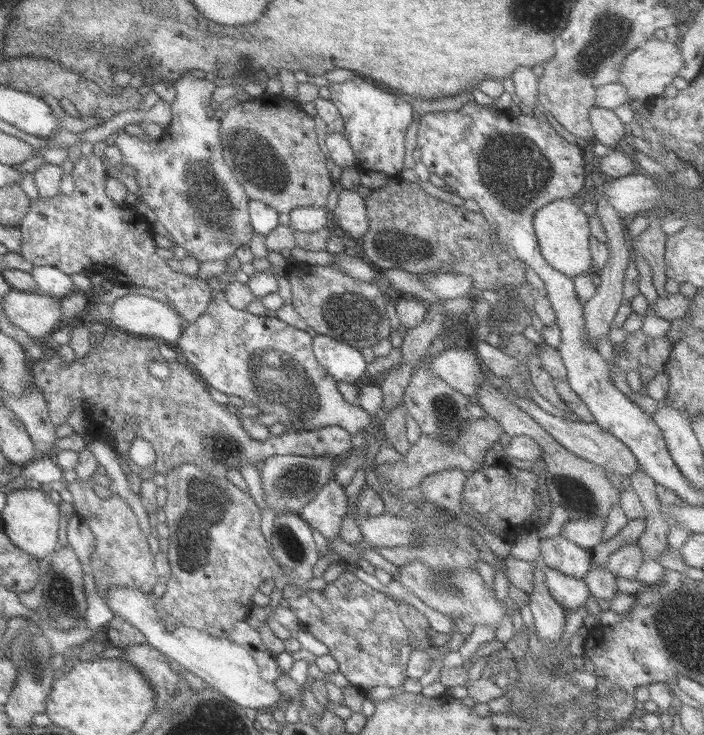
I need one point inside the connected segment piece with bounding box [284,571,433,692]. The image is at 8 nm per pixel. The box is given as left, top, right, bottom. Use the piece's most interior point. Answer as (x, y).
(366, 632)

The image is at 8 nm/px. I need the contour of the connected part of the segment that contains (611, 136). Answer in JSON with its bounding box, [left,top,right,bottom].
[589,107,626,150]

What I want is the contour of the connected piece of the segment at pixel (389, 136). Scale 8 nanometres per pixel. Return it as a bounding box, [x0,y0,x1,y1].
[330,77,413,181]

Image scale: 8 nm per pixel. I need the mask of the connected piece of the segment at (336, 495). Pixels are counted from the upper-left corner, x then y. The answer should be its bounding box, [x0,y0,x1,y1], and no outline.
[298,481,348,540]

